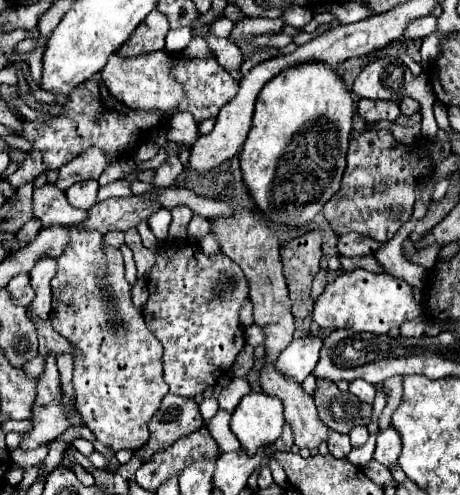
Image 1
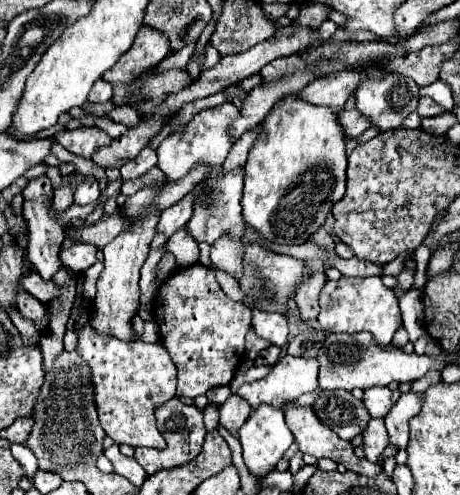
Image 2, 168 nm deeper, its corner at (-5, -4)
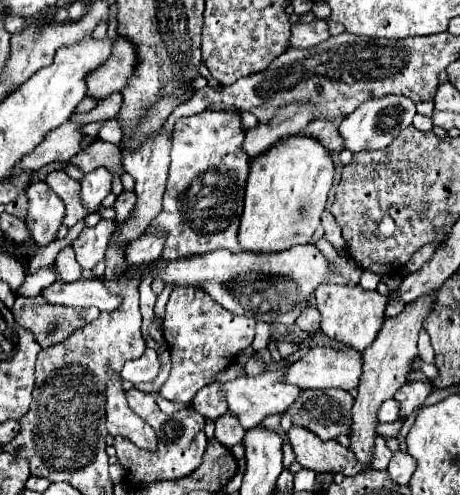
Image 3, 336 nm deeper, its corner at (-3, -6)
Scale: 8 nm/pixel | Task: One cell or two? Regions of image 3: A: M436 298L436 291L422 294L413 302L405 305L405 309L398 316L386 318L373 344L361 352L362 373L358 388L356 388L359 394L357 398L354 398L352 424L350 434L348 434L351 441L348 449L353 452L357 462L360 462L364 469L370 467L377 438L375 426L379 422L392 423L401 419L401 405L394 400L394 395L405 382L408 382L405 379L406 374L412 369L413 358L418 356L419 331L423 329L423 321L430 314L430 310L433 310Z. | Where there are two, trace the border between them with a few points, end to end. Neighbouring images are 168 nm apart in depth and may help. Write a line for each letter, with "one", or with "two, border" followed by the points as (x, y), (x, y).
A: two, border (393, 399), (388, 398), (378, 408), (377, 418), (379, 421)

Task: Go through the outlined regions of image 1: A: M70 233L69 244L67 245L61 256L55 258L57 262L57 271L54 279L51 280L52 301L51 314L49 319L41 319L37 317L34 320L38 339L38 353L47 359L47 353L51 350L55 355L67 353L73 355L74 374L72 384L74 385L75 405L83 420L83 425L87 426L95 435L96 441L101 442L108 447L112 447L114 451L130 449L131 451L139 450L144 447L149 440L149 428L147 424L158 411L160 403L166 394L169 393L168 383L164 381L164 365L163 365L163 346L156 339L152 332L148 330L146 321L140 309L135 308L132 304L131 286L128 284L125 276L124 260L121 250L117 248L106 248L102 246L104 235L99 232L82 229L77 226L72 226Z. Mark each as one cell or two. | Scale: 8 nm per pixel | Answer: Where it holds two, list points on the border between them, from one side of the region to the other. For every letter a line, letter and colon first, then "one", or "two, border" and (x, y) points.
A: two, border (49, 319), (51, 325), (72, 346), (73, 354)

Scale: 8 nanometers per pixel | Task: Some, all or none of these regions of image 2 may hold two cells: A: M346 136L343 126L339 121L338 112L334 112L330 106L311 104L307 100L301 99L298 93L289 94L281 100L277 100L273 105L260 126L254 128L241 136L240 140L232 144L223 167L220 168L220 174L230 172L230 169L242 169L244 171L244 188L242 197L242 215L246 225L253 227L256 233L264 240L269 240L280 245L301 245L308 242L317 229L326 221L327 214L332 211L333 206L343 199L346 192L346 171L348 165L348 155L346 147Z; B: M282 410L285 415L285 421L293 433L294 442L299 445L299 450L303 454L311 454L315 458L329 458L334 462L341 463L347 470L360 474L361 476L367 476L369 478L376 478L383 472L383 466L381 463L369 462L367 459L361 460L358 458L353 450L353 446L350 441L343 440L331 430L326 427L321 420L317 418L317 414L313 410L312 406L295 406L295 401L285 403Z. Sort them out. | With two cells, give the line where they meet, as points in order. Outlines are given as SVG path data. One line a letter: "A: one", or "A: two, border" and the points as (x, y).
A: two, border (261, 125), (252, 146), (248, 150), (244, 166), (241, 168)
B: one

